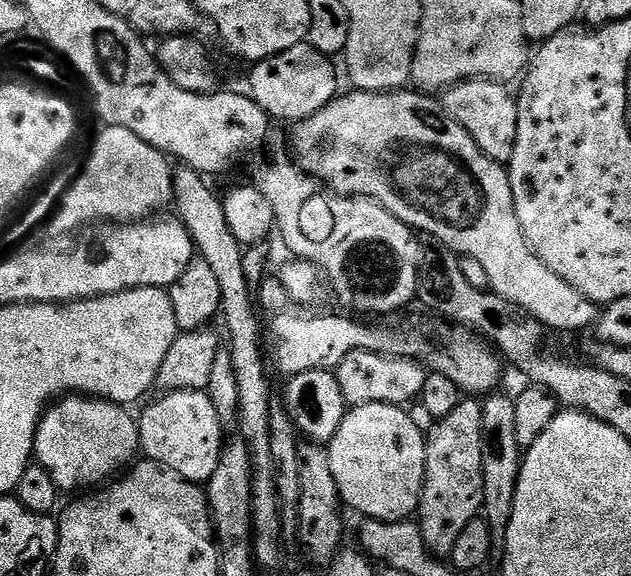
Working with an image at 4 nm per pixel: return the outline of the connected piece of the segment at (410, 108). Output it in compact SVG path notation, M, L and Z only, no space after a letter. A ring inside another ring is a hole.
M420 91L351 92L345 97L344 94L336 96L322 111L291 126L292 145L296 148L294 160L303 172L324 182L342 197L367 197L376 201L409 229L429 233L431 240L439 241L460 257L475 259L486 275L490 275L492 292L538 319L545 330L576 333L595 326L598 309L594 302L574 291L566 279L558 279L558 275L532 253L518 223L507 168L487 157L478 143L474 143L467 131L444 110L443 104L432 98L435 96Z

